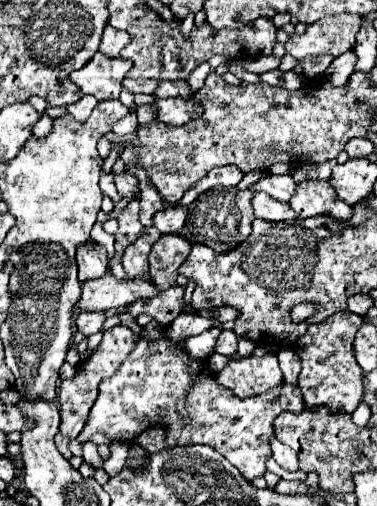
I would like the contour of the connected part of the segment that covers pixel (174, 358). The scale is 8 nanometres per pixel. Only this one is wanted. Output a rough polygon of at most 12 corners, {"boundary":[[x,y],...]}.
{"boundary":[[152,320],[88,424],[150,454],[208,444],[250,482],[298,386],[238,400]]}

